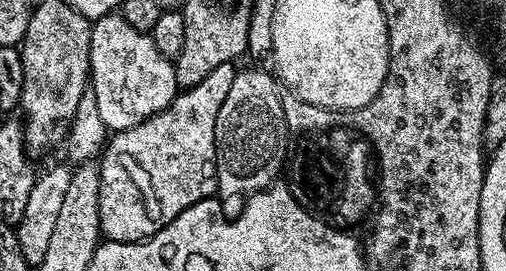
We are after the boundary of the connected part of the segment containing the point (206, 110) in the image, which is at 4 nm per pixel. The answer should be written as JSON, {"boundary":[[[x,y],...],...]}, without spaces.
{"boundary":[[[232,62],[218,64],[218,68],[214,68],[214,72],[206,76],[206,80],[202,80],[202,84],[177,93],[162,113],[147,118],[145,122],[129,130],[115,131],[107,139],[99,159],[100,166],[98,165],[100,232],[107,241],[139,242],[150,238],[163,226],[173,222],[183,210],[217,193],[214,124],[218,120],[218,108],[222,108],[237,73],[237,67]]]}

